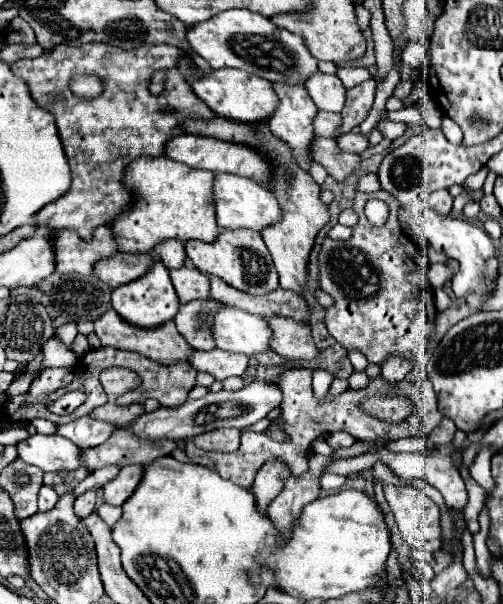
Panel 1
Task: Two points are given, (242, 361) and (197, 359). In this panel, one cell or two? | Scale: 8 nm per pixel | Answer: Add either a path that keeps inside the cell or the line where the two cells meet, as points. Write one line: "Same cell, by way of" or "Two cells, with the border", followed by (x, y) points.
Same cell, by way of (219, 361)

